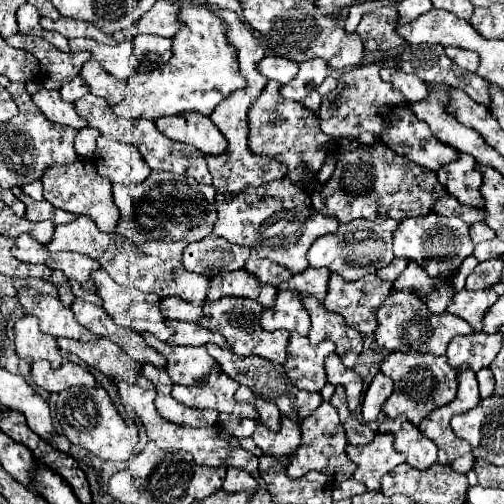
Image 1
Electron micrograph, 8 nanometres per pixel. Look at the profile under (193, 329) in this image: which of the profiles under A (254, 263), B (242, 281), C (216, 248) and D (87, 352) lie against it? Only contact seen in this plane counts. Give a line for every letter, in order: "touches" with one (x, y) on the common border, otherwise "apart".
A: apart
B: apart
C: apart
D: apart

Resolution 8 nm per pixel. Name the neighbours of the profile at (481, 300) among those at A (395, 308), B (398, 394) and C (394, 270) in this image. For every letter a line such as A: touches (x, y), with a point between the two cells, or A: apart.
A: touches (461, 318)
B: apart
C: apart

